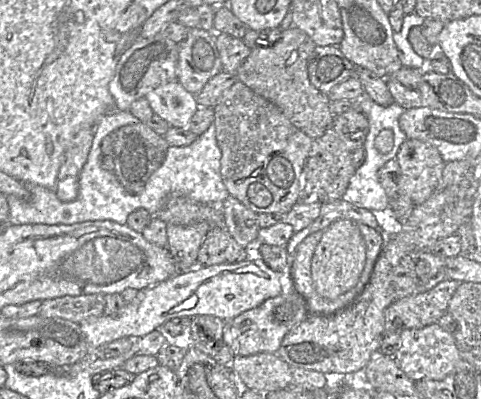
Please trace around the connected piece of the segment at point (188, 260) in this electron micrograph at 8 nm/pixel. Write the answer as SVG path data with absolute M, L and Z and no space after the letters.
M206 222L188 226L167 224L166 229L167 248L177 273L185 273L196 267L199 248L211 226Z

